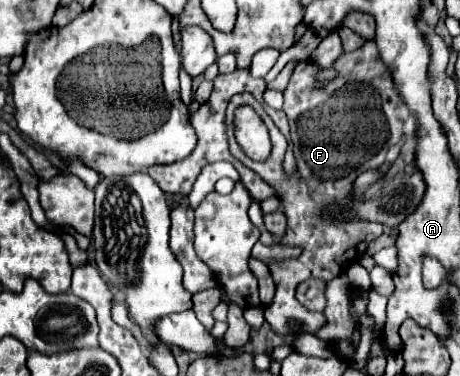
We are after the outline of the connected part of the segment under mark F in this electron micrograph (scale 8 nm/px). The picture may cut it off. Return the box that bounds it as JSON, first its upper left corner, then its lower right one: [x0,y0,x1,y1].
[227,41,409,337]

